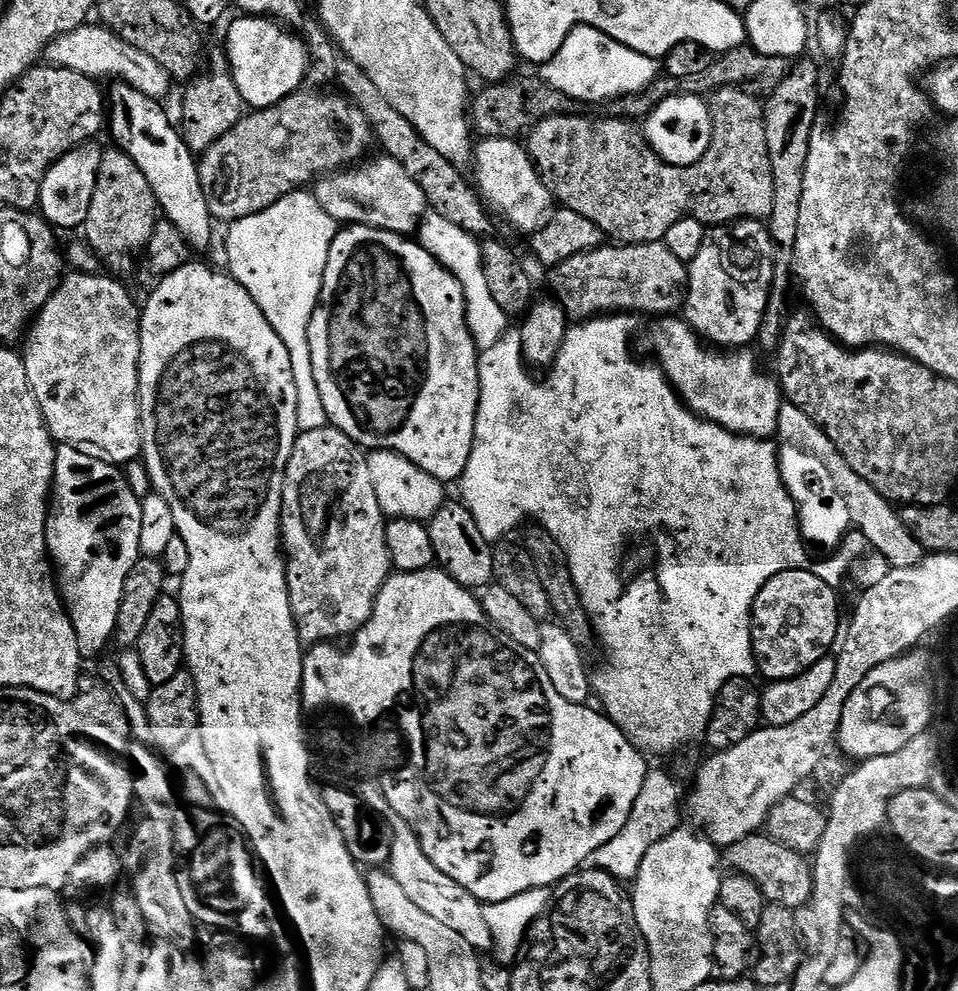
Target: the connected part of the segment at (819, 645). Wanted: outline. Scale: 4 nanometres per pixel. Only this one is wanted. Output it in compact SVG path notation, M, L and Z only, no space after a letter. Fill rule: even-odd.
M792 569L770 578L752 607L751 644L757 673L767 681L789 680L805 673L831 653L842 621L838 592L812 572Z

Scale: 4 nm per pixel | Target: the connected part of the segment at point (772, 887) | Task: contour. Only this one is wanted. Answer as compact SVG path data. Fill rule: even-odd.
M757 834L742 838L742 842L734 842L726 850L726 864L728 864L733 873L749 876L751 880L757 884L762 890L765 901L768 904L777 904L778 906L786 906L793 910L804 910L812 903L812 873L813 865L806 859L805 853L796 852L790 845L784 845L780 841L776 841L774 837L767 834Z

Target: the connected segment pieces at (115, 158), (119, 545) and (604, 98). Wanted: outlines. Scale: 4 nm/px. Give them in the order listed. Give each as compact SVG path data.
M105 151L102 166L98 170L98 182L94 186L94 198L90 198L90 214L86 214L86 222L82 229L83 239L103 263L105 260L113 268L111 269L113 273L128 272L132 268L132 259L135 256L137 259L147 248L156 223L158 223L156 195L154 190L150 190L150 182L146 182L146 174L142 174L138 166L134 166L134 158L130 158L125 152Z
M61 443L56 449L54 495L50 500L50 515L46 526L48 555L60 589L60 599L68 610L68 617L78 638L81 657L96 656L113 643L118 622L118 606L122 606L122 590L130 570L142 559L142 500L128 485L117 465L80 446Z
M581 26L569 34L566 42L562 42L558 54L543 64L542 72L545 84L572 100L607 102L652 87L658 79L658 64L653 57L638 54L638 50L630 50L630 46L622 46L622 42L602 34L602 30Z

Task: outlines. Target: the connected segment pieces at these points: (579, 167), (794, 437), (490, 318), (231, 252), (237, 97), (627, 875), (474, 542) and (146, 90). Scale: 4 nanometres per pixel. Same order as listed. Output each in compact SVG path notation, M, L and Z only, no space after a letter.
M722 88L718 92L711 93L710 111L712 113L712 137L710 146L706 154L698 162L694 162L685 168L676 168L672 164L667 164L662 160L656 151L648 145L648 140L643 131L633 121L623 118L603 118L604 120L595 120L592 116L580 116L581 114L565 114L562 116L551 116L538 126L534 126L532 131L526 137L526 147L528 156L532 164L538 170L538 174L544 179L546 187L552 191L553 197L561 205L567 206L582 218L590 218L594 226L598 226L604 231L605 237L622 244L645 244L646 242L658 242L663 240L664 235L680 219L697 219L705 226L723 226L731 224L737 220L760 220L767 218L772 212L774 206L774 178L770 174L770 154L766 150L766 126L764 125L764 106L757 97L746 94L740 88Z
M783 403L779 410L779 426L777 428L777 439L781 445L790 445L806 451L814 456L830 473L829 485L831 485L837 495L843 498L846 508L848 508L854 526L859 528L864 534L869 547L875 552L880 552L881 556L892 568L905 568L916 565L924 557L921 544L913 538L899 516L899 511L893 506L891 501L878 494L876 490L864 478L861 478L851 469L846 458L839 454L837 446L831 442L830 438L816 423L802 410L789 403Z
M429 211L424 219L420 221L418 229L418 243L436 259L437 262L462 286L464 305L468 311L468 329L474 338L477 349L480 352L490 350L498 338L510 331L510 317L498 306L496 299L490 294L489 284L483 270L483 258L481 256L481 245L477 237L466 234L466 230L454 226L454 222L446 222L446 218L439 216L437 212Z
M297 190L282 197L274 206L258 214L250 214L241 220L233 220L228 228L228 265L227 271L258 302L266 322L274 326L274 334L282 338L286 351L290 354L290 366L294 374L294 390L298 390L298 426L300 432L322 430L329 427L326 406L322 406L322 394L318 394L318 381L314 379L314 358L310 358L310 318L320 300L320 291L324 285L326 262L330 246L334 242L338 225L326 210L318 203L315 195L308 190Z
M223 47L211 49L210 64L212 60L212 72L205 71L197 75L187 85L184 92L184 109L180 112L179 123L182 125L182 135L186 146L193 154L203 154L218 142L246 115L246 105L238 86L234 82L228 66L228 53Z
M656 767L649 769L646 778L643 780L641 793L638 794L637 801L634 802L634 807L630 812L625 826L622 830L606 844L606 846L599 847L593 856L593 863L599 871L606 871L617 879L617 881L628 882L635 881L638 872L641 870L642 859L652 849L654 845L659 842L662 837L669 836L679 827L680 812L682 816L682 808L678 806L678 802L682 800L682 796L678 794L678 788L673 778L664 770Z
M446 502L434 514L432 520L427 521L430 538L434 542L436 564L454 582L469 590L483 590L493 583L494 558L492 557L493 545L488 544L485 529L474 522L474 514L462 502Z
M87 24L52 40L44 47L42 56L53 68L74 70L93 78L116 76L112 78L159 101L163 101L164 95L174 87L172 77L166 74L166 70L162 70L162 66L158 66L158 62L154 62L154 58L150 58L150 54L130 46L101 24Z

